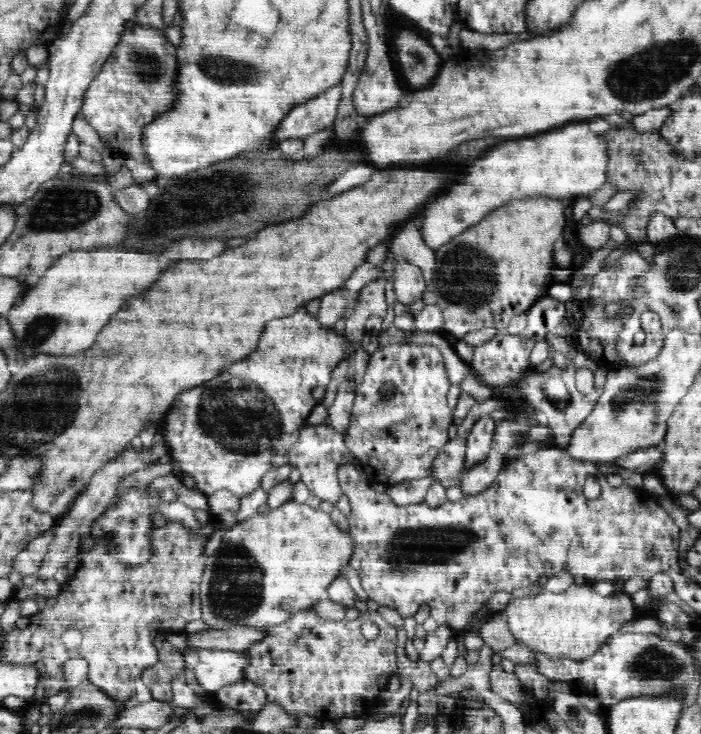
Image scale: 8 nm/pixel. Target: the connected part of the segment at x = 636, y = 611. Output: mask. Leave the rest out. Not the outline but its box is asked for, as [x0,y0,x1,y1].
[504,583,642,661]

